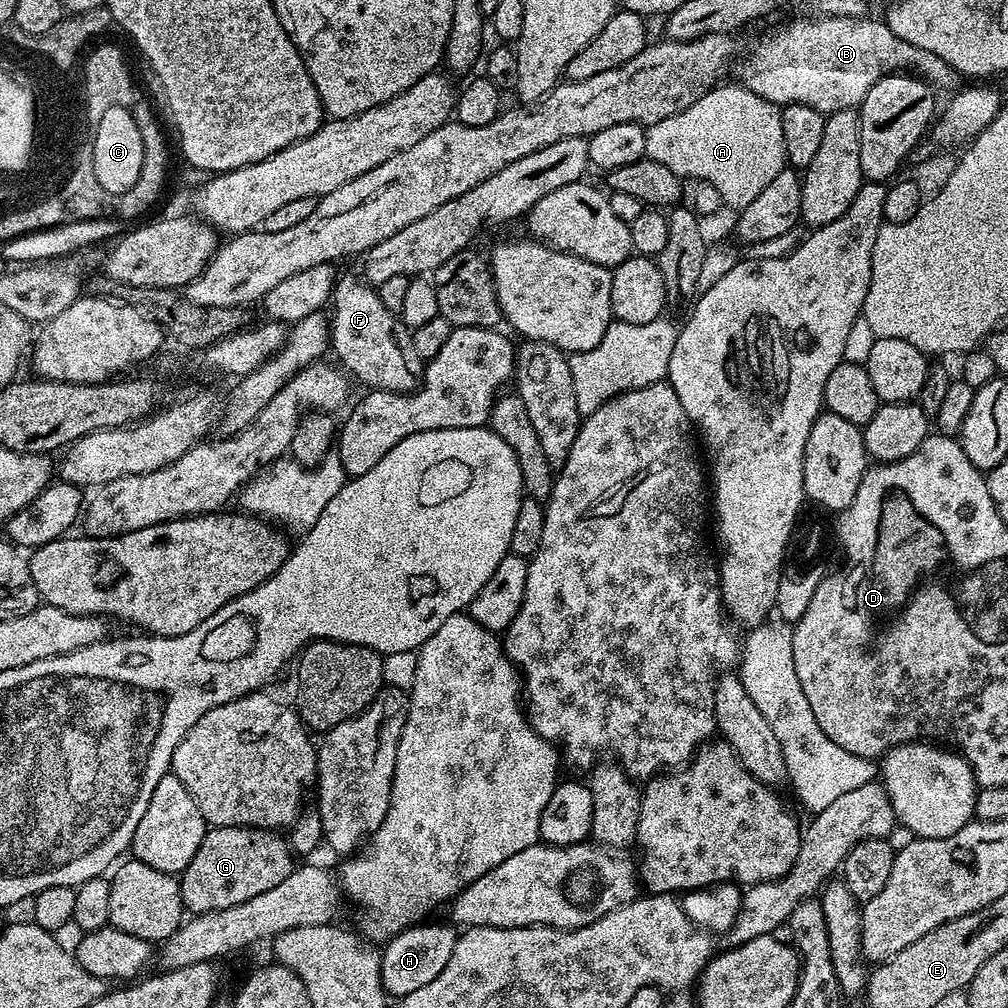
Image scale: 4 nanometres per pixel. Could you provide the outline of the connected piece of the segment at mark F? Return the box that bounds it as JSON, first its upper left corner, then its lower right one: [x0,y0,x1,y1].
[330,273,423,392]

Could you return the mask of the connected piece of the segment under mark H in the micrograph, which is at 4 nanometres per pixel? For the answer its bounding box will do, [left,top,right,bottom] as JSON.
[380,923,457,998]

